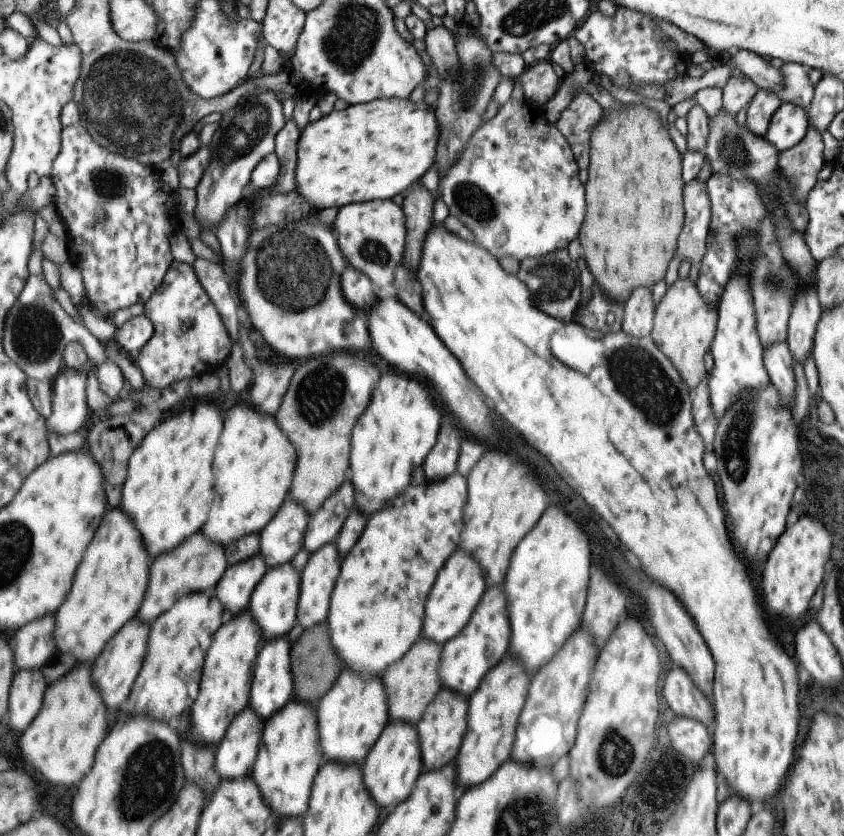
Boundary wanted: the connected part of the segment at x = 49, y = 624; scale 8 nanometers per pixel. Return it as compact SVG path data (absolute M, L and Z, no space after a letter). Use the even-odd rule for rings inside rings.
M47 614L15 633L14 658L17 671L43 670L53 660L58 648L55 642L55 616Z

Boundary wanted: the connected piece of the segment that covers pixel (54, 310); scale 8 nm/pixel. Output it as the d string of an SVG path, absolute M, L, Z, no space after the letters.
M42 273L31 275L19 300L8 314L5 326L4 344L7 355L15 364L26 372L28 378L39 382L53 382L63 371L64 351L71 342L83 344L88 358L103 366L109 362L102 343L89 332L83 323L75 322L69 314L65 314L63 306L55 299L53 290Z

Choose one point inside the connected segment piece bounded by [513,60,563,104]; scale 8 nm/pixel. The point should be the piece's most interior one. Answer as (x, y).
(540, 83)

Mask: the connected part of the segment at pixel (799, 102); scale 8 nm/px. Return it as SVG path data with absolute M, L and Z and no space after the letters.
M783 62L779 67L781 74L781 88L775 90L773 94L781 100L781 102L795 104L805 112L809 109L813 85L809 82L808 73L809 67L795 62Z

